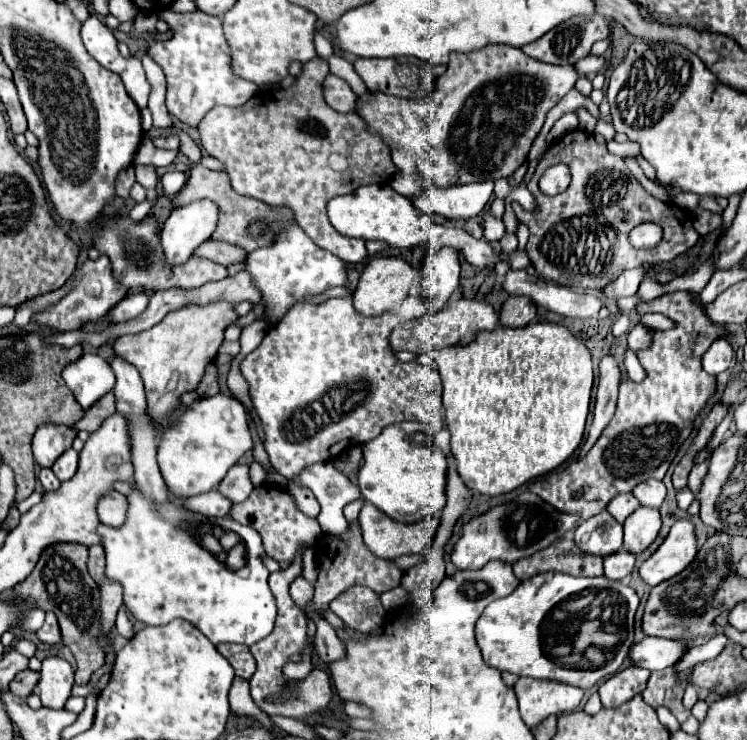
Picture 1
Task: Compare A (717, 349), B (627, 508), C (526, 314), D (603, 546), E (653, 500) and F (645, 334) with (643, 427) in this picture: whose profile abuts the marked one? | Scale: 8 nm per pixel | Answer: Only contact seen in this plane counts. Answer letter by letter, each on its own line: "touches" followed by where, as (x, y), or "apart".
A: touches (703, 356)
B: touches (616, 495)
C: touches (543, 476)
D: touches (595, 514)
E: touches (645, 480)
F: touches (649, 346)

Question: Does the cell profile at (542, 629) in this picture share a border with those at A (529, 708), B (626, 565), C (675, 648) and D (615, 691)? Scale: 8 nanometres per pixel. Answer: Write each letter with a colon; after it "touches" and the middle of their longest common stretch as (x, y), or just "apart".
A: touches (554, 680)
B: touches (613, 579)
C: touches (628, 649)
D: touches (608, 677)

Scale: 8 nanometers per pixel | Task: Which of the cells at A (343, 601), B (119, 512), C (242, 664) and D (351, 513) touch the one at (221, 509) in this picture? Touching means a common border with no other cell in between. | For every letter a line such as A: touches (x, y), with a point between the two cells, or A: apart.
A: apart
B: apart
C: apart
D: apart

